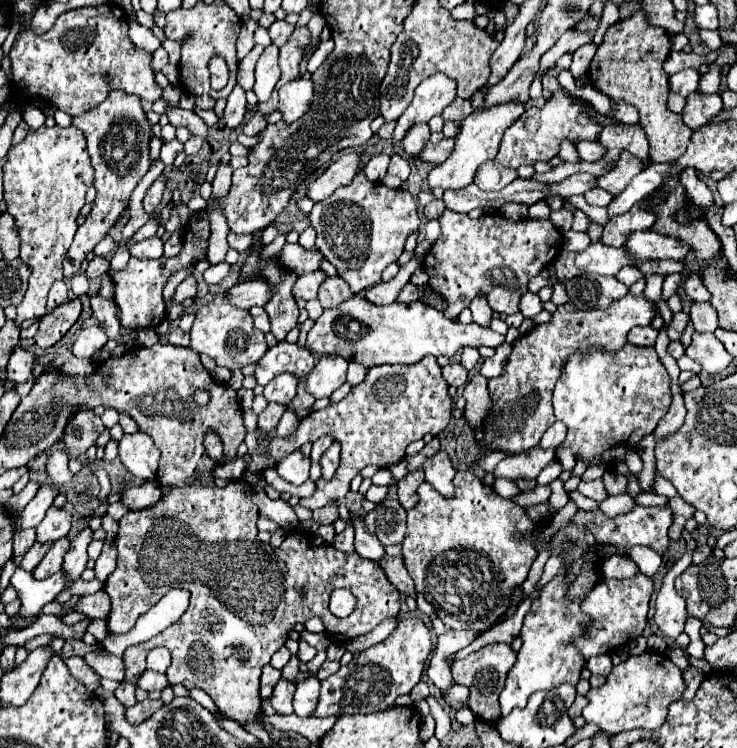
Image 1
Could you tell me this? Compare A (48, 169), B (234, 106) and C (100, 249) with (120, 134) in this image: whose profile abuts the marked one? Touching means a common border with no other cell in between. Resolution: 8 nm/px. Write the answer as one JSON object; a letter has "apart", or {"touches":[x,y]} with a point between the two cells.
{"A":{"touches":[87,151]},"B":"apart","C":{"touches":[99,241]}}

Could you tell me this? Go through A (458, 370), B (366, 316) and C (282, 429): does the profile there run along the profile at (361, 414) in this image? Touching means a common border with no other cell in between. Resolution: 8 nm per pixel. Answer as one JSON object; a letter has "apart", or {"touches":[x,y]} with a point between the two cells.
{"A":{"touches":[443,378]},"B":{"touches":[402,364]},"C":{"touches":[290,435]}}

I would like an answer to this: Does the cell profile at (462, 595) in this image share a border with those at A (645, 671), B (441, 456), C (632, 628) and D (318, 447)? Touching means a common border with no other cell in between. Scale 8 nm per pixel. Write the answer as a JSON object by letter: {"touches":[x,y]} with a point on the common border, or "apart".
{"A":"apart","B":{"touches":[439,492]},"C":"apart","D":"apart"}

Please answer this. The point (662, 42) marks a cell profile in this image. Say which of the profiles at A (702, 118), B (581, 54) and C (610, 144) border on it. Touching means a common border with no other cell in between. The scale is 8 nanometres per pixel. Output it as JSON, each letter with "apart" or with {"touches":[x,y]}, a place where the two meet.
{"A":{"touches":[683,122]},"B":{"touches":[592,59]},"C":{"touches":[648,142]}}

